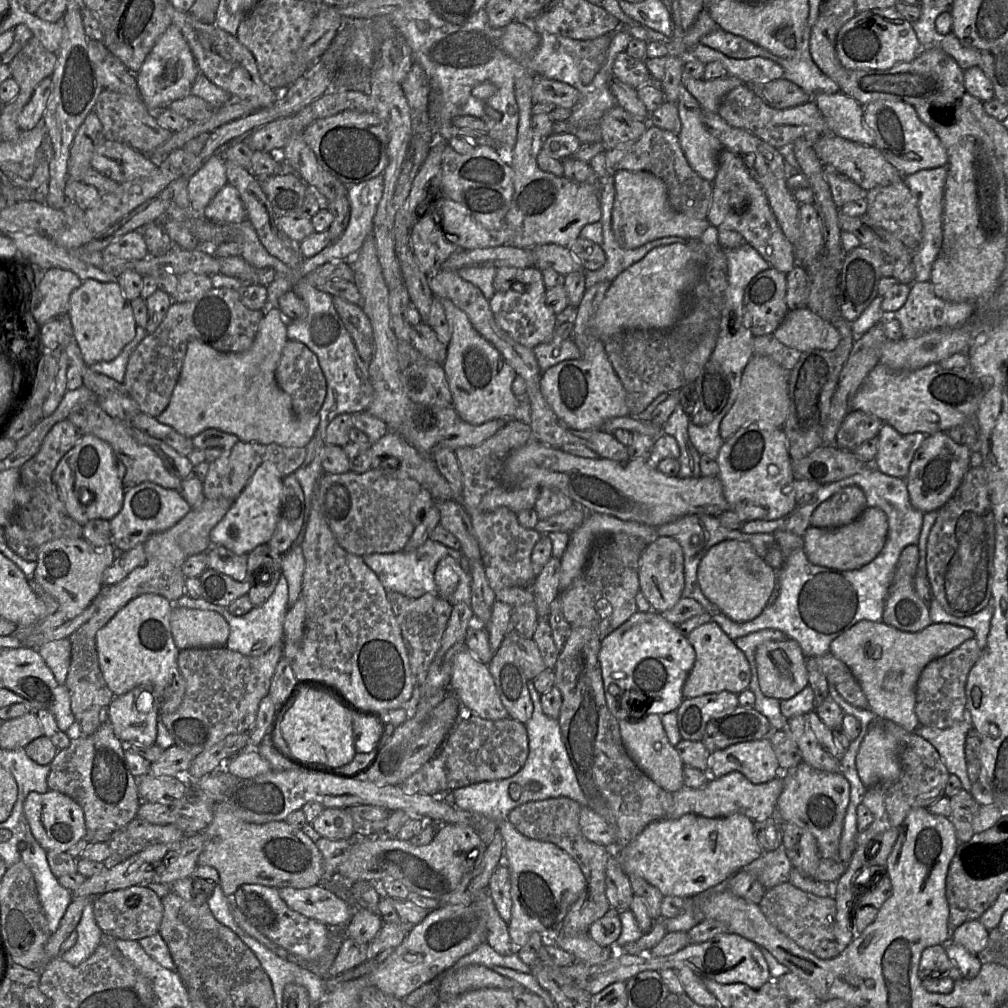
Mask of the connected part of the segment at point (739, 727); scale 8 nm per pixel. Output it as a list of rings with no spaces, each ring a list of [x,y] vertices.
[[[739,704],[714,715],[708,721],[701,741],[711,753],[733,744],[768,737],[771,730],[767,717],[754,706]]]

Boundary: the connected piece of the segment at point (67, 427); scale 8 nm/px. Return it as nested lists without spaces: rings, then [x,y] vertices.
[[[68,419],[55,423],[44,437],[39,451],[19,469],[20,481],[29,494],[29,500],[14,511],[3,528],[7,545],[24,560],[37,561],[40,547],[52,539],[83,537],[83,527],[68,515],[52,480],[58,462],[81,436],[80,430]]]

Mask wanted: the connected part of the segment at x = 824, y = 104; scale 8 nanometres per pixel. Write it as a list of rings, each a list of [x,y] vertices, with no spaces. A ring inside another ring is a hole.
[[[843,92],[812,96],[823,115],[828,131],[867,146],[874,145],[874,134],[864,123],[862,105]]]

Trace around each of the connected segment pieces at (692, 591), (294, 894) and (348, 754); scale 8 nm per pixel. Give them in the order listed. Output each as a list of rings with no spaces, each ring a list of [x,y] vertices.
[[[689,514],[657,527],[657,534],[661,537],[674,538],[682,548],[684,557],[684,587],[682,596],[695,599],[707,612],[715,612],[717,610],[715,605],[703,594],[698,583],[697,570],[699,563],[712,546],[728,539],[742,539],[742,536],[745,536],[744,533],[738,529],[724,528],[717,517]]]
[[[324,885],[304,889],[283,887],[277,890],[290,909],[329,928],[345,927],[354,910],[353,904],[339,898]]]
[[[304,688],[280,723],[284,745],[290,755],[299,760],[335,768],[346,765],[356,753],[351,715],[327,694]]]

